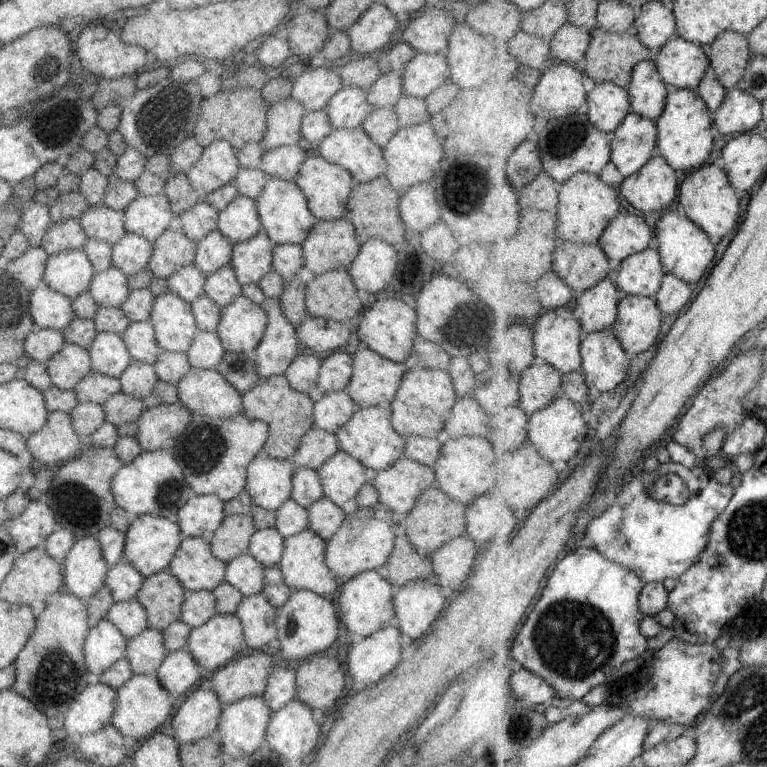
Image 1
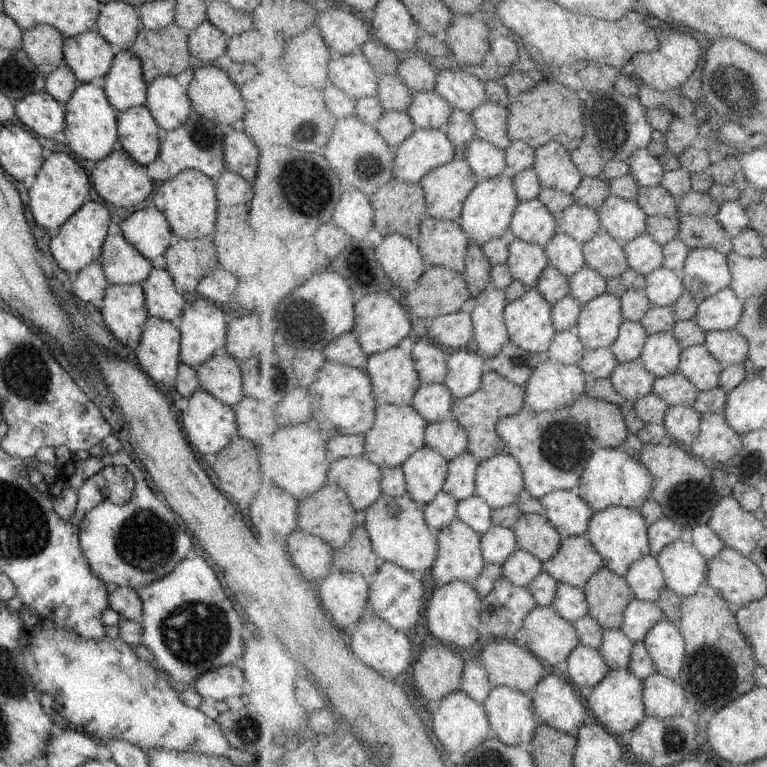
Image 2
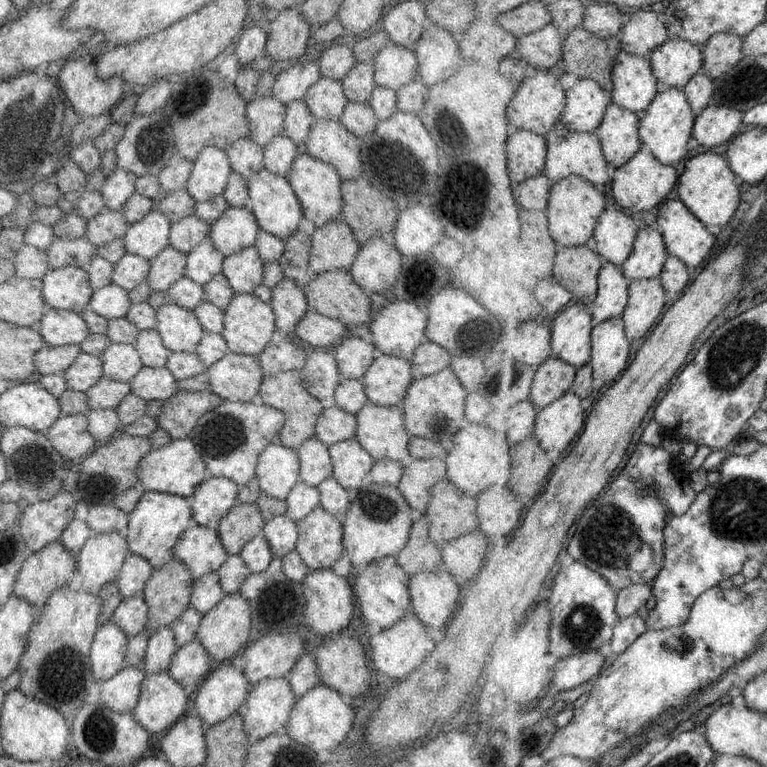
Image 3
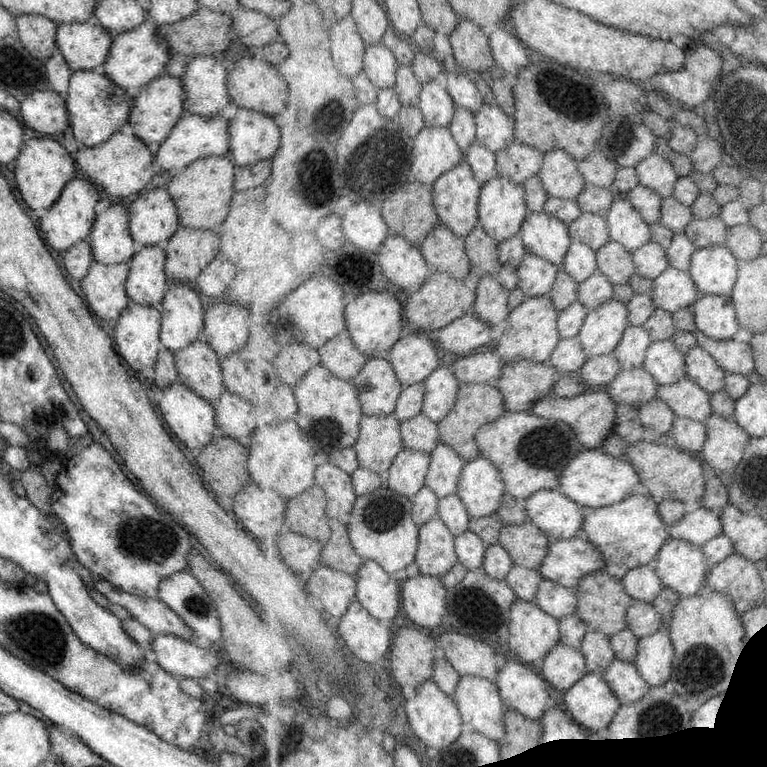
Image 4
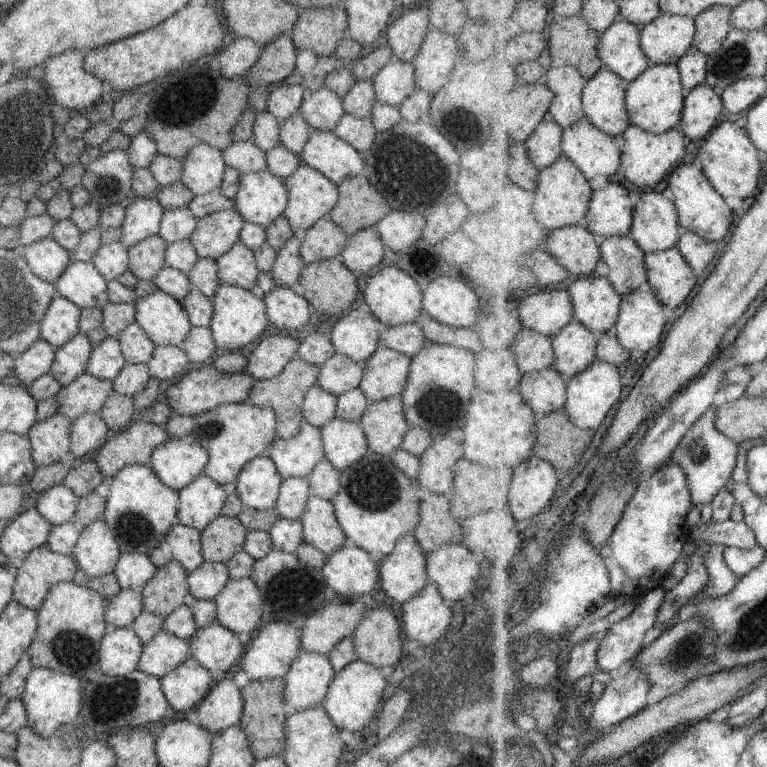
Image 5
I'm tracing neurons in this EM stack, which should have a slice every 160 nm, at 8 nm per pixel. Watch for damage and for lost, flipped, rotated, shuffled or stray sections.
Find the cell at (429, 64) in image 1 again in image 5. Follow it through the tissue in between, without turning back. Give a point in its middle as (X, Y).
(395, 82)

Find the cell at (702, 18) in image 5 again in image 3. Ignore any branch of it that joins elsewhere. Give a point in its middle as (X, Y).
(722, 53)

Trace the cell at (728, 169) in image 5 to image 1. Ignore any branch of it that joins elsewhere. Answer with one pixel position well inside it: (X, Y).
(708, 196)

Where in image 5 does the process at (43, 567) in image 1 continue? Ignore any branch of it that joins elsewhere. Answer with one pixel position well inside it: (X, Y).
(40, 568)

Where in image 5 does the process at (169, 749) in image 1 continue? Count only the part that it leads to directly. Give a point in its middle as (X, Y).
(221, 708)

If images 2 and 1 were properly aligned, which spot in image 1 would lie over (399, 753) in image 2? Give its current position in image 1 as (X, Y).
(367, 753)

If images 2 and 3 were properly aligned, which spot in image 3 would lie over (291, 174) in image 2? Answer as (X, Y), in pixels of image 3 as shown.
(476, 182)

